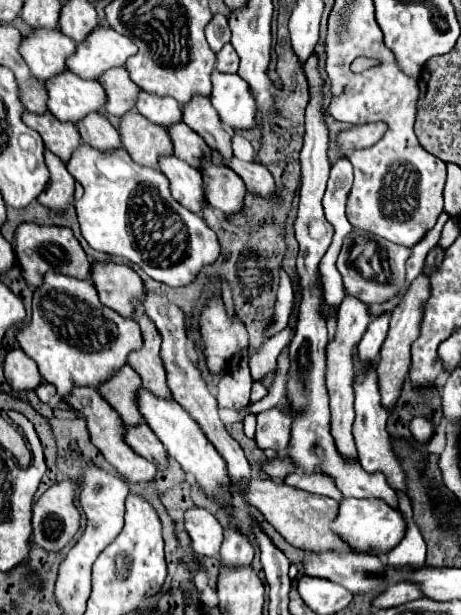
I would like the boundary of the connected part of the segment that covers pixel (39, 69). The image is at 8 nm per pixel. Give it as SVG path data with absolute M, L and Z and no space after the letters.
M32 29L32 33L22 39L20 51L32 75L38 81L46 83L56 75L68 71L66 61L76 53L76 43L64 37L58 29L52 31Z

